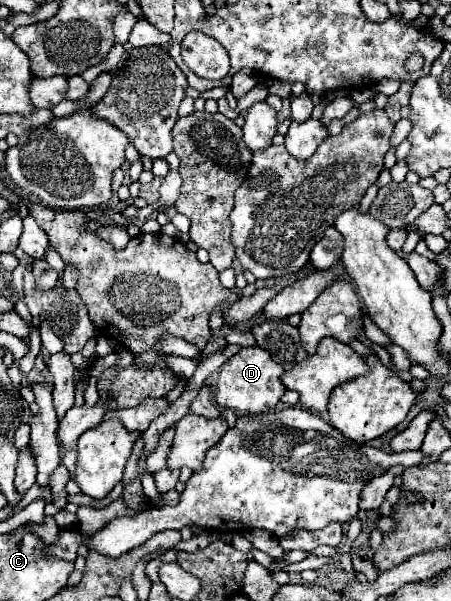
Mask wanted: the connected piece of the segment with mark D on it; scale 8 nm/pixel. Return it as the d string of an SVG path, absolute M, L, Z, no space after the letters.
M260 347L240 349L220 367L220 375L216 381L216 403L218 407L234 409L240 413L266 413L268 409L276 407L276 403L286 391L280 381L282 373L282 365L278 365L268 351Z

